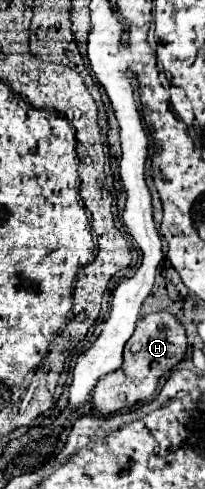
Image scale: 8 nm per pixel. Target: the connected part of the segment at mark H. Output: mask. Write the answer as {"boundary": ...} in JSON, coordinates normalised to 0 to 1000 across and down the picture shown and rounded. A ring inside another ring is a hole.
{"boundary":[[[771,638],[683,650],[644,691],[615,699],[605,744],[468,785],[449,834],[478,847],[527,851],[585,838],[624,838],[693,818],[732,818],[771,793],[780,773],[820,757],[839,757],[888,732],[898,732],[898,667],[839,642]]]}

